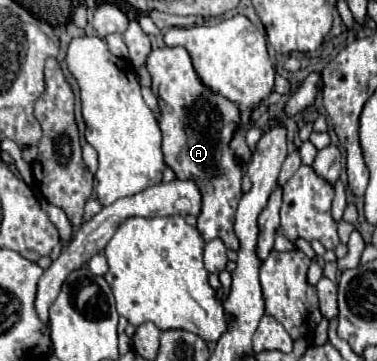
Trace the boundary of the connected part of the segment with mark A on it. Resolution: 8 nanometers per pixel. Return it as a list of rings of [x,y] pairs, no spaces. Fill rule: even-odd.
[[[174,46],[174,48],[156,48],[150,52],[148,60],[146,60],[146,68],[150,72],[152,78],[152,92],[158,98],[158,126],[162,130],[162,154],[164,154],[164,162],[168,168],[174,170],[178,180],[192,180],[202,194],[202,210],[198,214],[198,224],[196,228],[200,230],[200,234],[204,236],[206,242],[220,238],[226,248],[238,252],[240,250],[240,240],[236,240],[233,226],[236,214],[236,206],[242,198],[242,190],[240,190],[240,180],[242,180],[242,166],[240,160],[236,156],[236,152],[232,150],[230,142],[240,126],[240,108],[236,104],[232,104],[228,98],[224,96],[216,96],[196,74],[192,58],[188,54],[188,50],[184,46]]]

